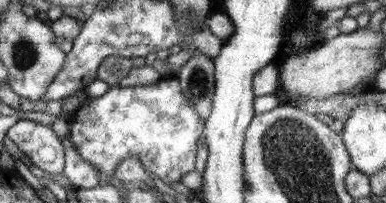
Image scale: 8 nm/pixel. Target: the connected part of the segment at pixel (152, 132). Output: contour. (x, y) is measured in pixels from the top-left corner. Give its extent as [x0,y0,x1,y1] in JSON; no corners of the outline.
[69,76,204,187]

